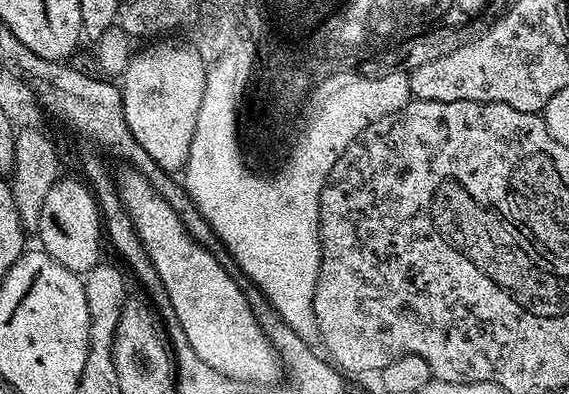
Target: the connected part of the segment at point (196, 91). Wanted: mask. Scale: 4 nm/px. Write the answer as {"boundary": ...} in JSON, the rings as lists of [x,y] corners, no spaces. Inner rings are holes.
{"boundary":[[[154,41],[142,51],[137,50],[122,75],[122,92],[124,95],[124,114],[127,126],[133,132],[138,143],[146,153],[170,175],[181,172],[187,163],[192,137],[196,127],[202,95],[205,94],[207,79],[207,62],[198,48],[188,43],[176,41]]]}

